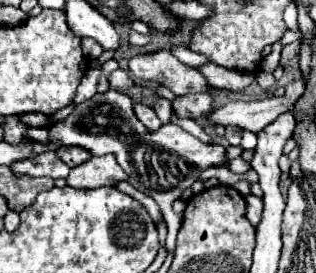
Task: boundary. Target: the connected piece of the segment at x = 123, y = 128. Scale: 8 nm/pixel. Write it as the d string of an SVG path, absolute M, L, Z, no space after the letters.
M116 90L98 92L90 100L78 104L68 118L54 124L50 128L52 144L50 146L38 144L38 150L34 150L34 154L54 150L56 146L82 146L90 150L94 156L116 154L118 164L128 174L128 182L146 196L154 198L156 204L160 206L168 232L166 250L172 252L176 247L176 234L180 230L180 216L174 212L172 204L182 196L186 188L190 188L198 180L198 176L206 168L228 164L226 148L220 144L204 144L176 124L164 124L152 132L146 130L146 126L144 130L134 130L132 124L136 122L138 120L132 110L132 100L126 94Z

